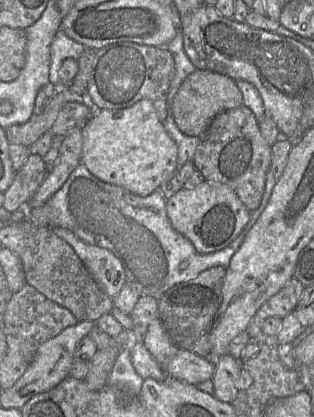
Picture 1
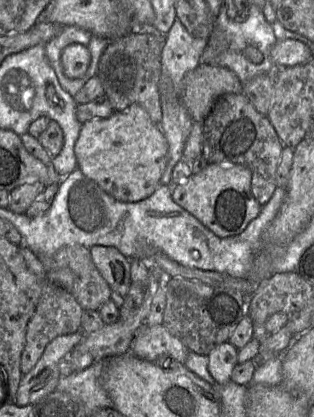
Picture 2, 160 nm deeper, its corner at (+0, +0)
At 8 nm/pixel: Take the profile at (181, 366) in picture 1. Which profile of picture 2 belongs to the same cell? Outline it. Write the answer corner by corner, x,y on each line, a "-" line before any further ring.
146,324
136,330
130,351
163,369
170,368
172,360
184,364
189,353
188,348
163,325
149,327

